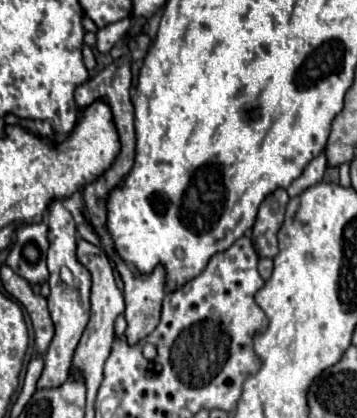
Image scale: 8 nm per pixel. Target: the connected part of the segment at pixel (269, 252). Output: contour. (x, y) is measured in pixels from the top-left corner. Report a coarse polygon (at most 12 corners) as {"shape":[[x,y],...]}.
{"shape":[[278,188],[260,204],[252,228],[260,258],[278,254],[276,234],[290,196]]}

